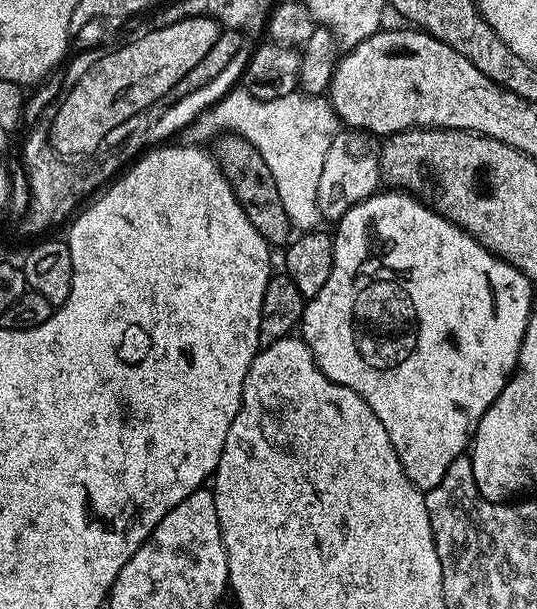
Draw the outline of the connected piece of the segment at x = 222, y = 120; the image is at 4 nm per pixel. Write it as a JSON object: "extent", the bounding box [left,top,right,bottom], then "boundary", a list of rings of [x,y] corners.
{"extent":[180,87,342,231],"boundary":[[[242,87],[233,89],[217,104],[200,112],[187,127],[181,130],[180,138],[182,138],[181,142],[186,145],[206,145],[222,132],[243,136],[262,155],[262,159],[272,173],[284,212],[286,212],[291,226],[298,231],[307,231],[317,228],[322,219],[318,207],[321,170],[324,169],[328,149],[341,127],[342,122],[330,105],[327,96],[306,95],[297,91],[270,101],[260,101]]]}

